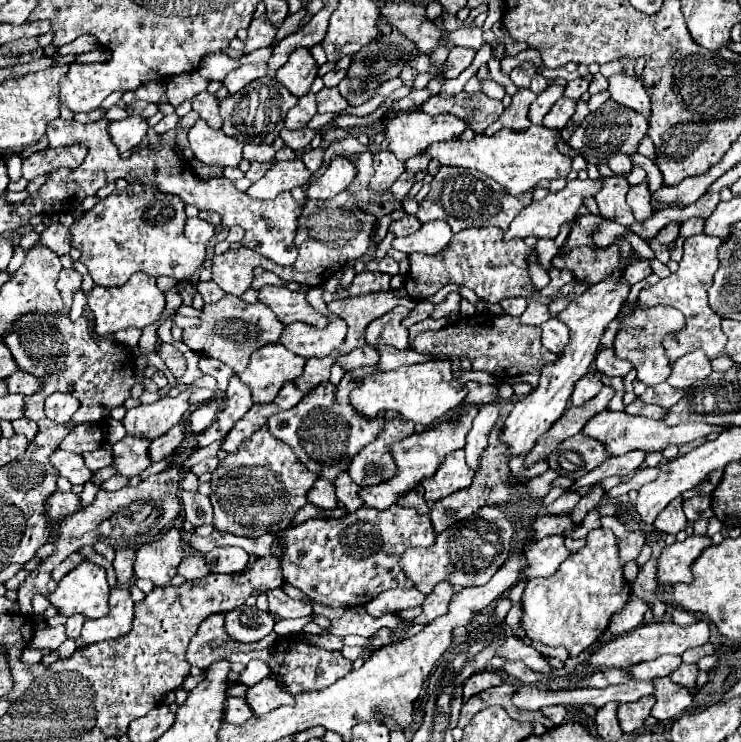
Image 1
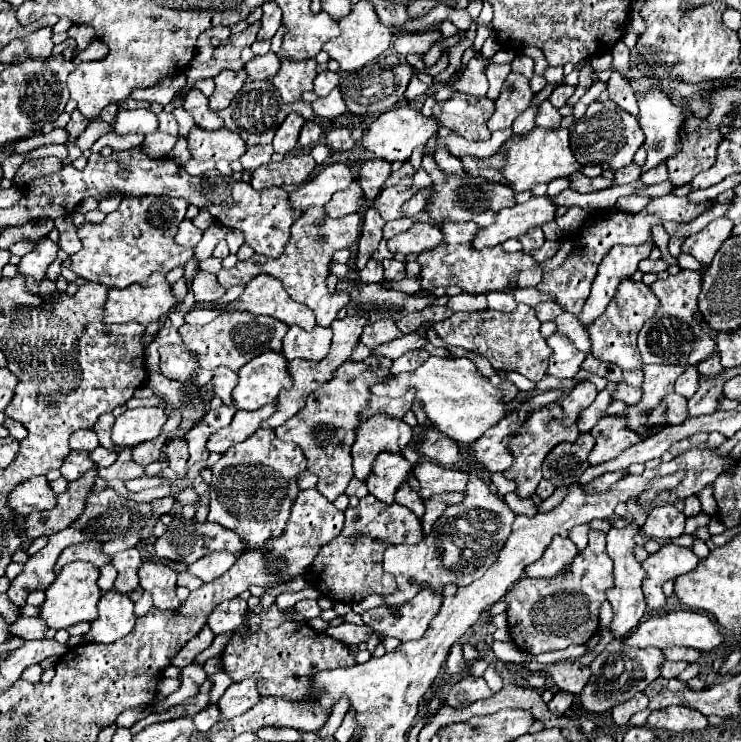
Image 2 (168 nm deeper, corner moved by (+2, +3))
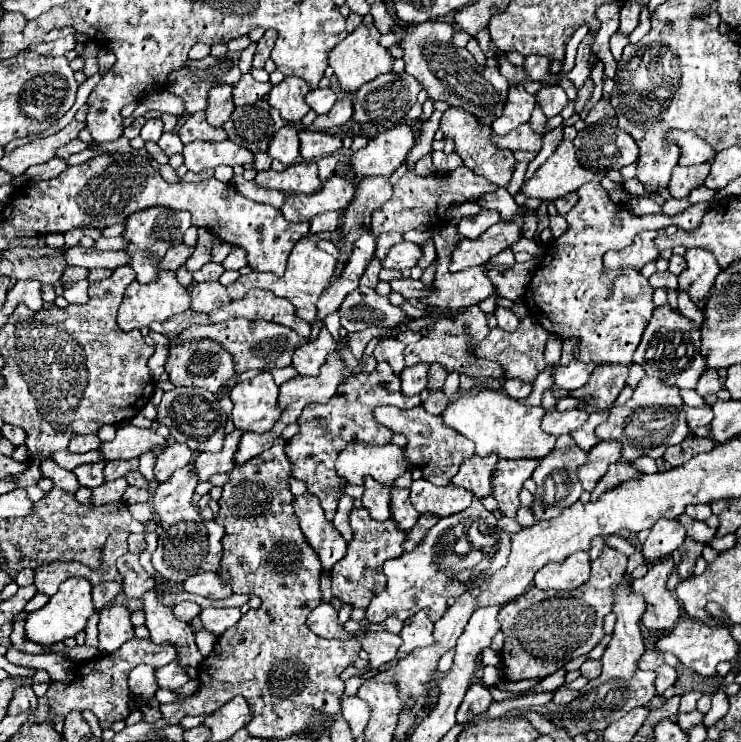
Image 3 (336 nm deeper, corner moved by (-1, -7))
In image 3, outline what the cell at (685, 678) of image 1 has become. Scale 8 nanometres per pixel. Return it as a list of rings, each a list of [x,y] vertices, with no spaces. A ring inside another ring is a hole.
[[[660,665],[660,667],[656,669],[656,681],[654,681],[656,691],[662,693],[662,691],[666,691],[668,687],[672,687],[674,683],[676,683],[676,671],[674,671],[672,667],[668,667],[668,665]]]

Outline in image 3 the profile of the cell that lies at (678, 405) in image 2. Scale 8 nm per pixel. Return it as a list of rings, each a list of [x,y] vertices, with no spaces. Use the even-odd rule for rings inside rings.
[[[706,405],[706,407],[684,407],[684,411],[686,411],[686,419],[688,419],[688,425],[690,425],[690,429],[696,429],[696,427],[700,427],[700,425],[708,425],[712,419],[714,419],[714,415],[712,415],[712,409]]]

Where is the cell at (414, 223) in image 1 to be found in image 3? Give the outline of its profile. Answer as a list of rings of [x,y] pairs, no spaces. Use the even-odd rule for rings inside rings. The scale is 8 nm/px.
[[[384,233],[384,235],[380,235],[380,237],[376,239],[376,251],[374,251],[374,255],[376,255],[378,259],[382,259],[382,257],[386,255],[388,247],[392,247],[394,243],[398,243],[400,239],[402,239],[400,233]]]

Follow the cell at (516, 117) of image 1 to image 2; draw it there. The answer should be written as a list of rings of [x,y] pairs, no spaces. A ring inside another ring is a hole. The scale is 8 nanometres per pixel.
[[[509,73],[505,79],[499,99],[497,99],[497,109],[489,119],[489,129],[499,131],[499,129],[509,129],[517,115],[521,115],[533,99],[533,91],[529,89],[529,79],[525,79],[521,73]]]

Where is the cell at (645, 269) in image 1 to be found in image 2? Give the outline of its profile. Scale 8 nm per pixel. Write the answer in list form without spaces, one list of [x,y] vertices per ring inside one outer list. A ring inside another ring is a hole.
[[[643,259],[641,261],[641,271],[643,273],[659,273],[659,271],[663,271],[663,269],[667,269],[669,265],[665,263],[665,261],[651,261],[651,259]]]

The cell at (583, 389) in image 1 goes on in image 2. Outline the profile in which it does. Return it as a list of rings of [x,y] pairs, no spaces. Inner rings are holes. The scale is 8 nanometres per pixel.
[[[591,381],[579,383],[571,393],[567,393],[561,401],[561,407],[565,411],[565,425],[573,425],[575,419],[583,409],[587,409],[597,397],[597,387]]]

